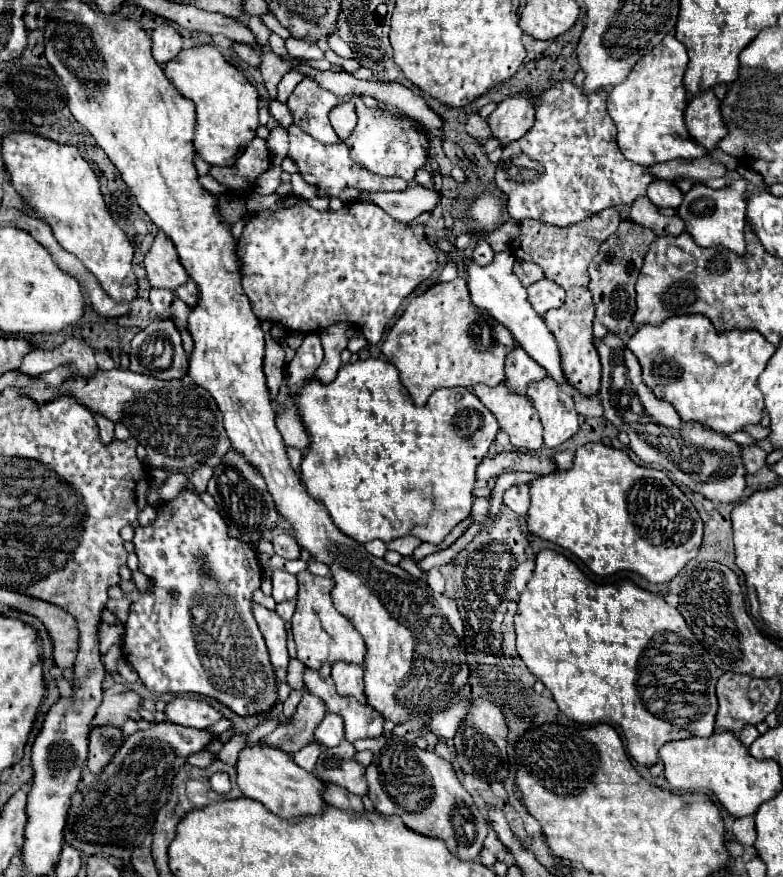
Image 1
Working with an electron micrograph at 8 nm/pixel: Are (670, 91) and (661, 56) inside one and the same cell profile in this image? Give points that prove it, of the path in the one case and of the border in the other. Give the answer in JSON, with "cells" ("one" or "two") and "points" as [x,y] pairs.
{"cells":"one","points":[[653,77]]}

